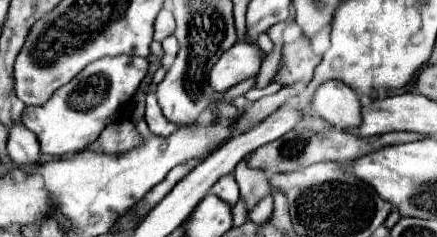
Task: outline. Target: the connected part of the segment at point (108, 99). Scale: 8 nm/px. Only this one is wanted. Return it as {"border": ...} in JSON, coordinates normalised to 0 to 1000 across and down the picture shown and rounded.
{"border":[[[236,241],[227,257],[213,257],[172,325],[172,342],[158,342],[144,359],[144,376],[130,376],[103,443],[89,451],[62,451],[53,468],[53,527],[71,544],[94,612],[94,646],[112,654],[167,654],[199,620],[204,603],[222,595],[227,561],[249,527],[281,494],[281,477],[300,451],[304,401],[318,376],[323,342],[332,333],[341,291],[336,249],[327,241]]]}

